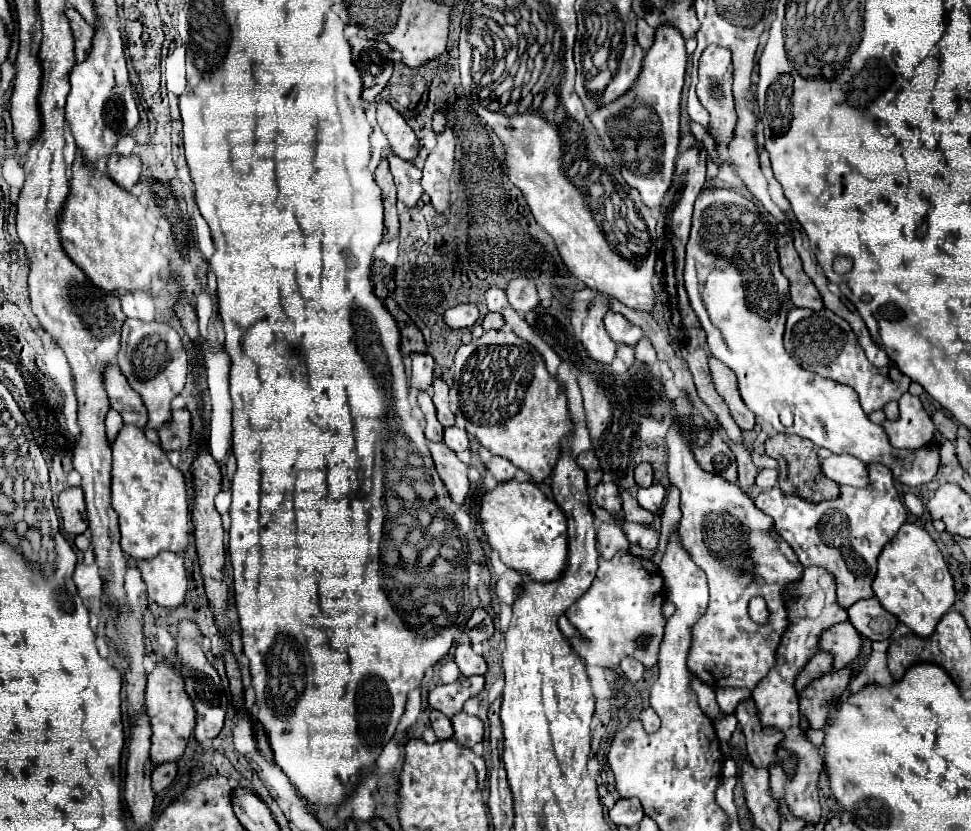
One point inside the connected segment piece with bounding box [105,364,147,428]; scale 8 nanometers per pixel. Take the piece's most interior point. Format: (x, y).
(125, 400)

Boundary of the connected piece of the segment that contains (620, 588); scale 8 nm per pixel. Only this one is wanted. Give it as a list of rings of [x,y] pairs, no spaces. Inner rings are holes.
[[[633,554],[615,556],[611,562],[599,558],[599,576],[595,576],[589,592],[567,610],[567,618],[579,630],[579,636],[569,642],[587,664],[615,668],[621,658],[633,656],[645,668],[651,668],[657,664],[663,638],[665,618],[661,616],[661,606],[665,600],[665,584],[653,562]],[[639,638],[645,638],[645,644],[639,644]]]

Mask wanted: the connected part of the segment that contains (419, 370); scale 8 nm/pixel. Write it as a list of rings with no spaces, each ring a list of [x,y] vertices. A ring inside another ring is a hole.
[[[411,352],[411,386],[427,390],[433,380],[433,358],[423,352]]]

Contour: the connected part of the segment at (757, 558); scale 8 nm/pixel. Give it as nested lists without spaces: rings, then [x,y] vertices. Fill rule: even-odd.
[[[671,426],[667,434],[667,446],[669,446],[669,482],[679,488],[681,492],[681,524],[679,524],[679,542],[689,552],[691,560],[699,564],[699,568],[707,574],[709,580],[709,608],[701,616],[701,620],[691,630],[691,648],[687,656],[689,670],[711,688],[747,688],[753,690],[761,678],[767,676],[767,672],[775,664],[775,650],[781,640],[781,634],[787,628],[787,612],[783,602],[783,590],[787,584],[799,580],[803,574],[803,566],[799,564],[795,552],[771,532],[771,520],[763,516],[753,504],[751,498],[745,496],[745,492],[737,484],[729,484],[727,480],[705,472],[697,460],[691,456],[691,450],[687,448],[681,428]],[[753,596],[761,596],[767,602],[767,608],[771,612],[769,624],[759,626],[749,618],[747,604]]]

